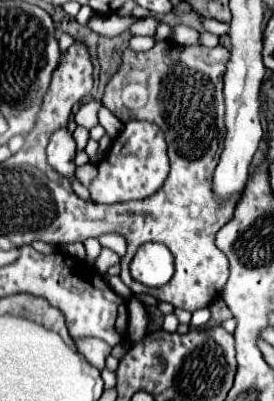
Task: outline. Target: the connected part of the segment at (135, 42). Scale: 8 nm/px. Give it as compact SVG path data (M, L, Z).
M136 35L136 37L132 37L130 47L132 47L134 51L146 51L146 49L150 49L154 43L156 43L154 37L142 37L142 35Z

